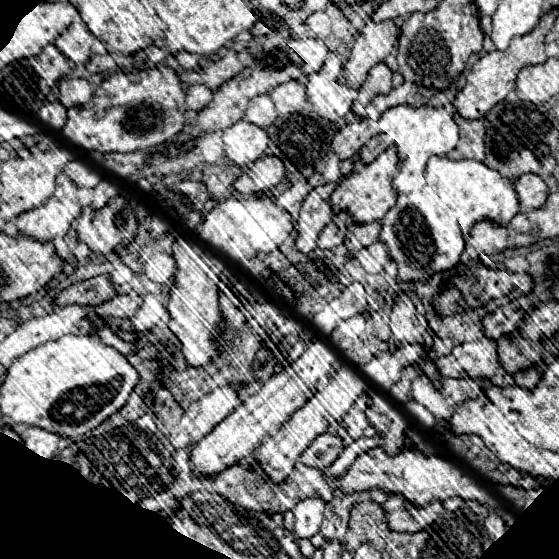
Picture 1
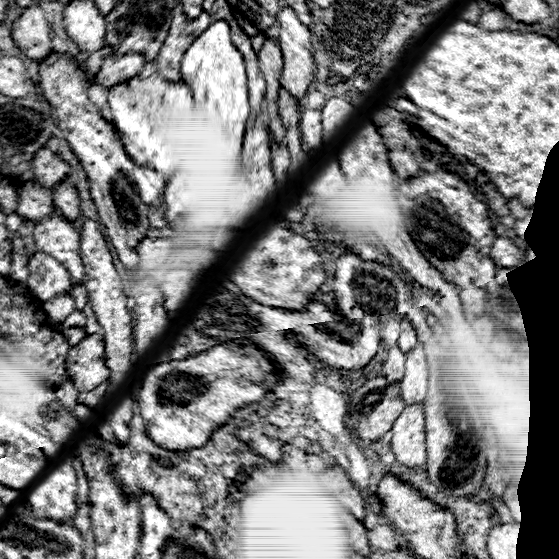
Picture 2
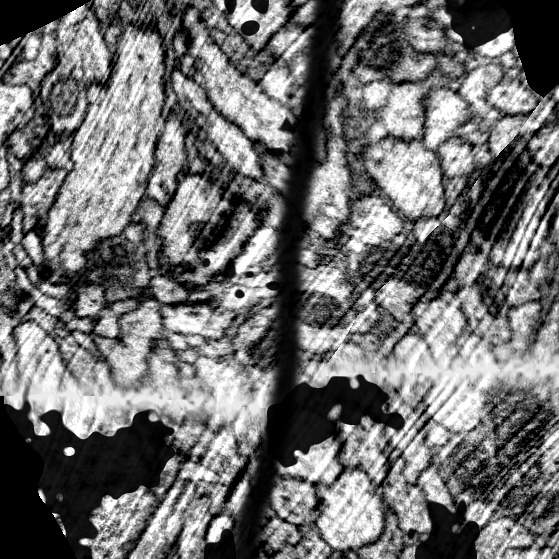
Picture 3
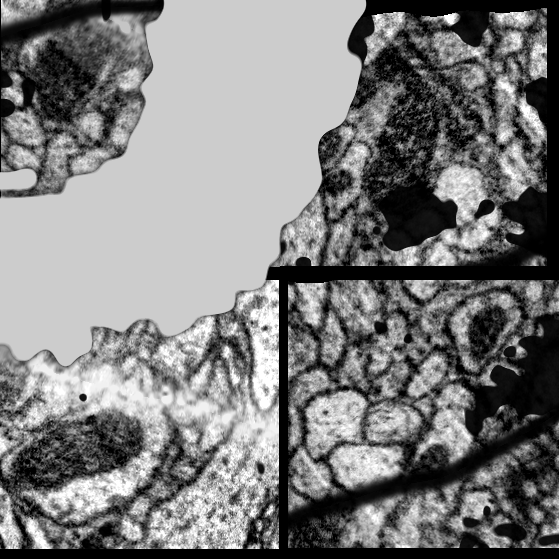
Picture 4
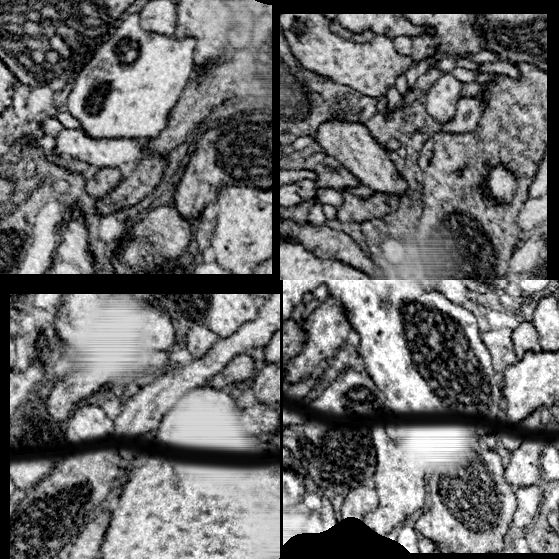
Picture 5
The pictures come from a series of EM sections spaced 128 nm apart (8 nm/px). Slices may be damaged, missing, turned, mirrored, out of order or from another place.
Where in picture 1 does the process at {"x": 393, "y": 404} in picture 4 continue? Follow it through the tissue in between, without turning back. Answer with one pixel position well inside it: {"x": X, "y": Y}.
{"x": 531, "y": 189}

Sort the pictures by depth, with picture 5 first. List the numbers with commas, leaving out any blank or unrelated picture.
5, 1, 2, 4, 3

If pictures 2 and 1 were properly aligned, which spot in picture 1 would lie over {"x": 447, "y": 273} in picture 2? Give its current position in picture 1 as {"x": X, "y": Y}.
{"x": 102, "y": 149}

